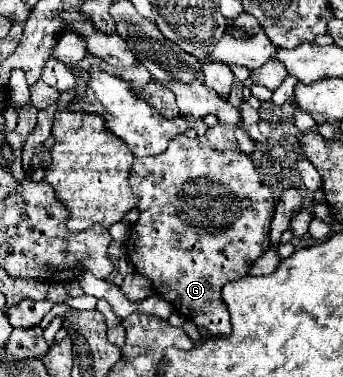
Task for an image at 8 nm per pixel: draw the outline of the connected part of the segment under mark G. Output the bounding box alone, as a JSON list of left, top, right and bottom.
[125,124,275,336]

